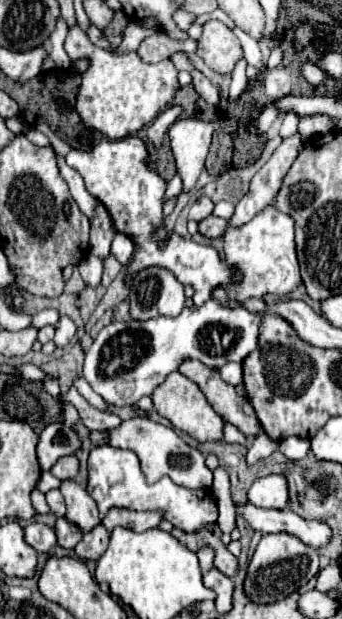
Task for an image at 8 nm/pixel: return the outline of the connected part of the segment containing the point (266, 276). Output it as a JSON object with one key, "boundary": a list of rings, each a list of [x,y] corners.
{"boundary":[[[272,205],[262,209],[246,225],[238,229],[228,227],[224,233],[224,251],[226,251],[226,261],[242,271],[242,281],[226,289],[230,297],[234,297],[236,301],[246,301],[250,297],[264,297],[266,293],[282,297],[294,291],[302,283],[294,249],[294,221],[290,221],[286,213],[278,213],[278,209],[274,209]]]}

